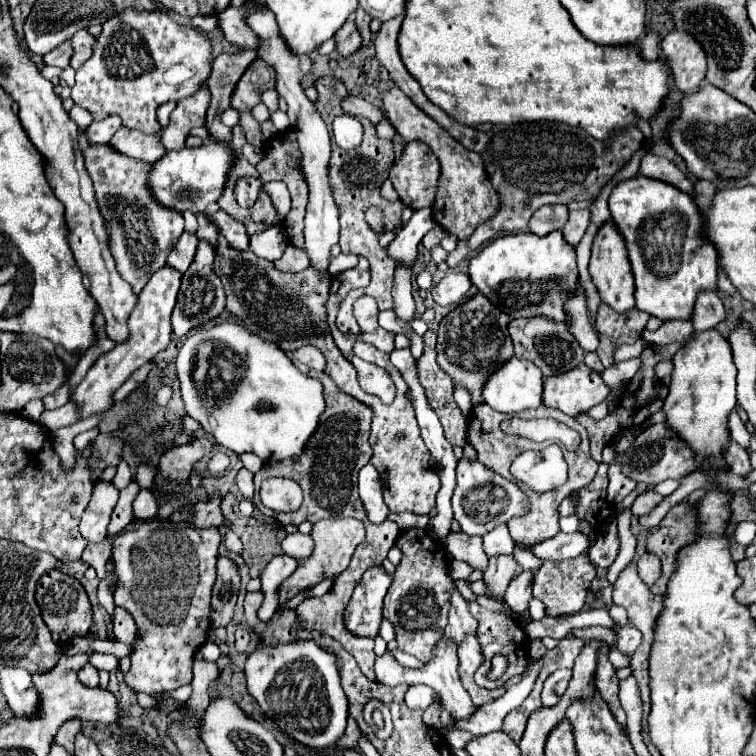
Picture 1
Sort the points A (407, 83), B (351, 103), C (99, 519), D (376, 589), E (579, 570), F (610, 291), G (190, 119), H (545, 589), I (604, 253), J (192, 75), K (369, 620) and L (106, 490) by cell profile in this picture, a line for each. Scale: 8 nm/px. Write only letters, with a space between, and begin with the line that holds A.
A
B
C L
D K
E H
F I
G
J

